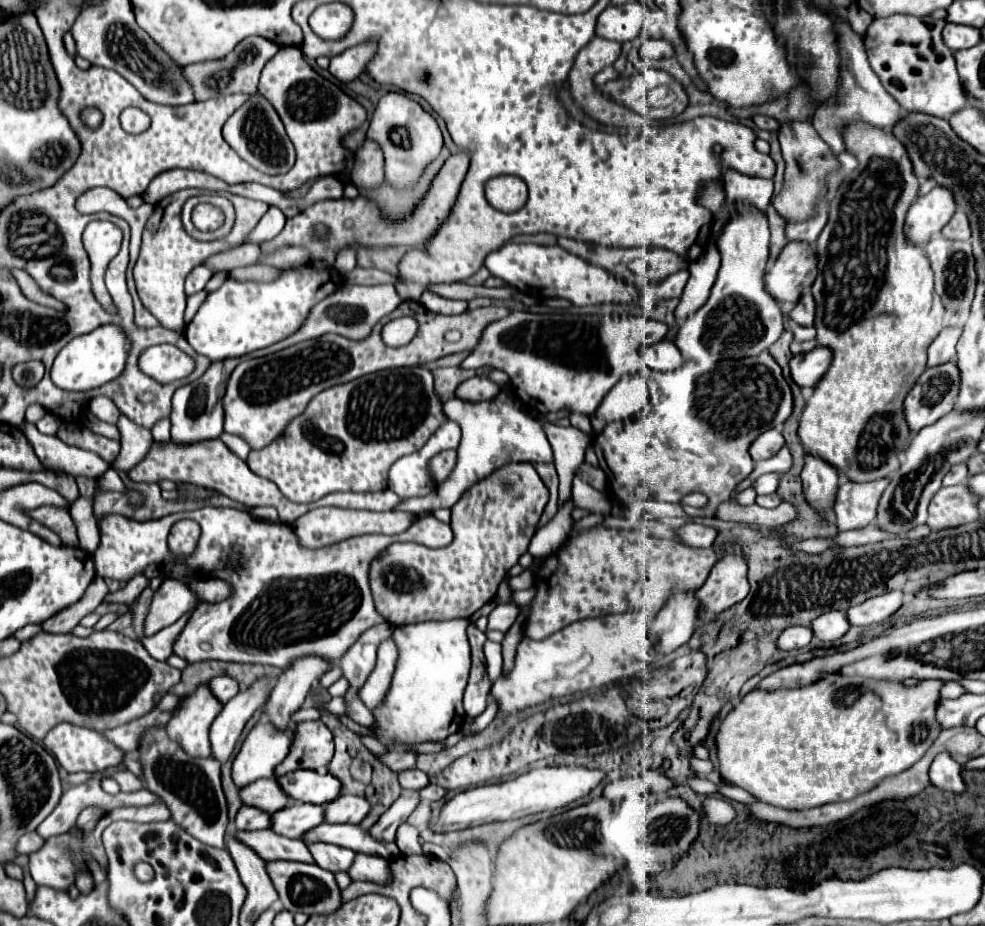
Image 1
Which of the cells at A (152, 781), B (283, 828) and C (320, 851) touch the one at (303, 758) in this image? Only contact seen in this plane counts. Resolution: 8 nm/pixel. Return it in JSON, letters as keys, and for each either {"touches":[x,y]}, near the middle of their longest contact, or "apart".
{"A":"apart","B":"apart","C":"apart"}

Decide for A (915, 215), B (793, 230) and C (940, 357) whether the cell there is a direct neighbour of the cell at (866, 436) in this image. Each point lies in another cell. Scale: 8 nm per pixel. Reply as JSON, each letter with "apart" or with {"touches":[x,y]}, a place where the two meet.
{"A":{"touches":[904,224]},"B":{"touches":[825,225]},"C":{"touches":[936,336]}}

